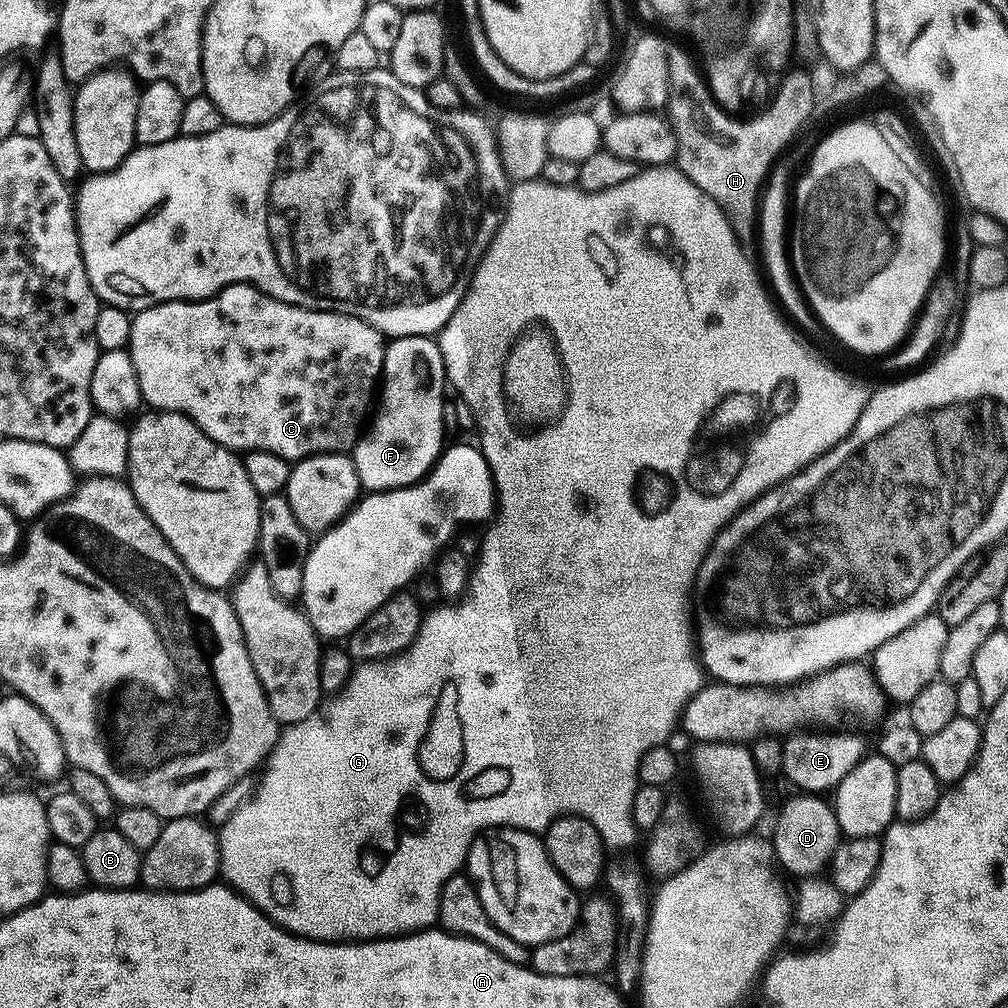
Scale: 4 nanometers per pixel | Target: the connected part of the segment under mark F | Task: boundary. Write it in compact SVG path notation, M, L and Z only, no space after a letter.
M397 336L387 341L378 407L350 453L365 493L388 492L392 488L404 490L420 483L432 471L446 444L442 422L442 408L446 401L444 388L444 363L435 339Z

